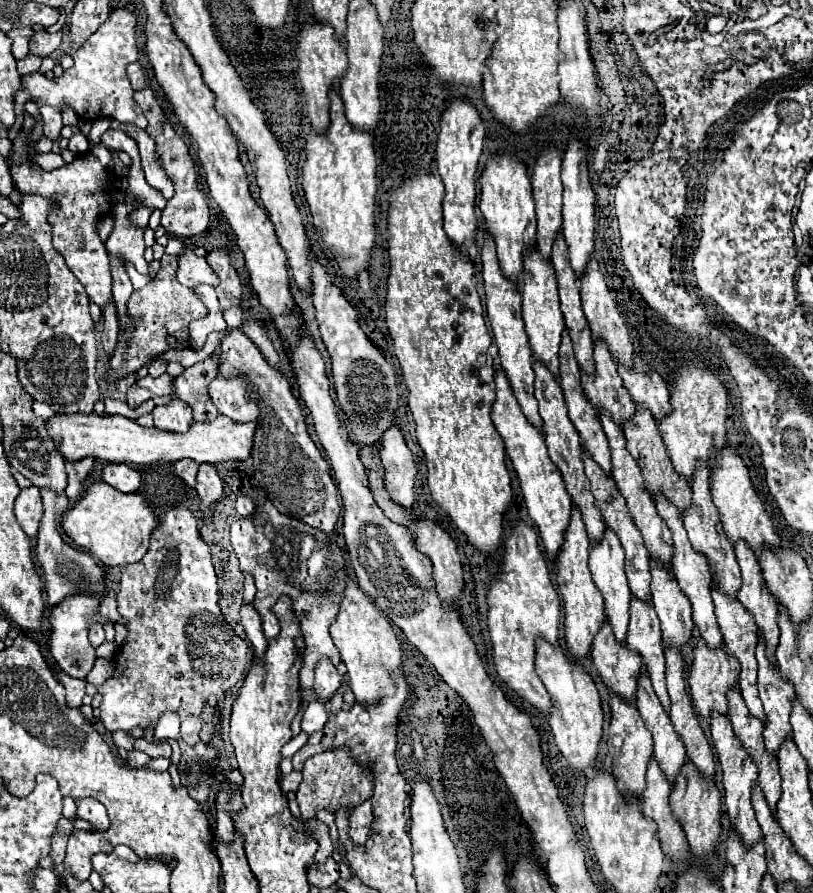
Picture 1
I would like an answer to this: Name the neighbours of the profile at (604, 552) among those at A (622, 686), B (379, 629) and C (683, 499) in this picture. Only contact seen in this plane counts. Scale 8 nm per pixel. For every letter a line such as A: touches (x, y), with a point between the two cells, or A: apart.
A: touches (613, 632)
B: apart
C: apart

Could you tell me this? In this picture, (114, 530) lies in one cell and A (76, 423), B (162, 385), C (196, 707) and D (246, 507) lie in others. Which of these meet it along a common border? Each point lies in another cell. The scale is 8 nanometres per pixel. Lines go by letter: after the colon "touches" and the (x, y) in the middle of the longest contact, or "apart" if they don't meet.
A: touches (118, 462)
B: apart
C: touches (147, 548)
D: apart

